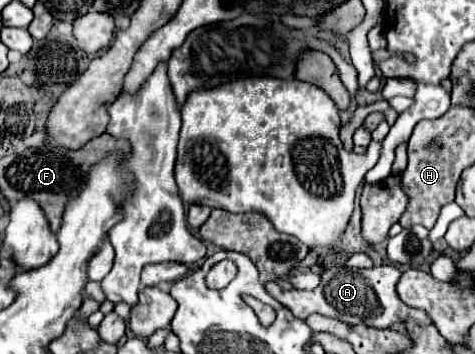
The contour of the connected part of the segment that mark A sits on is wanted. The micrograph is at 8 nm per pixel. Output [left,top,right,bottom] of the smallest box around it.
[264,266,432,328]

